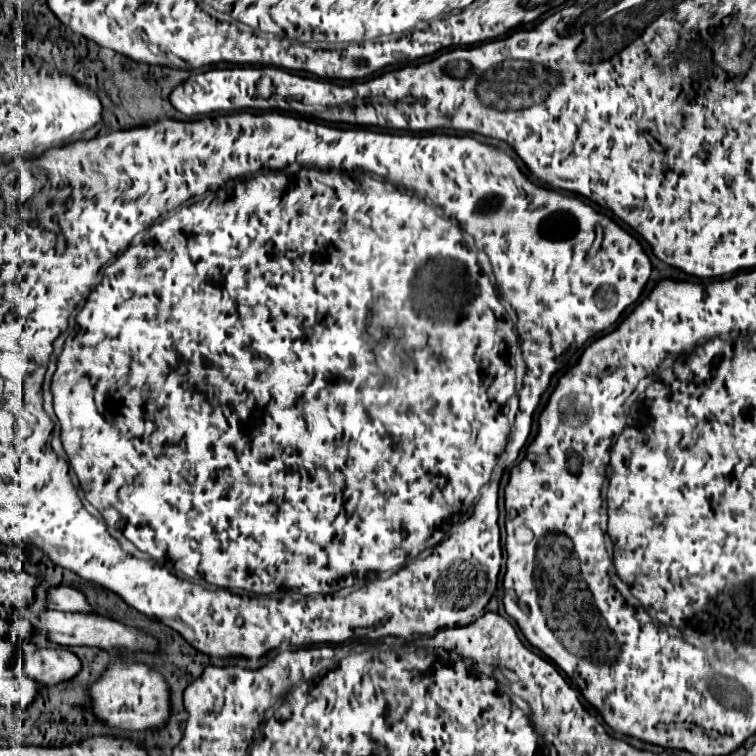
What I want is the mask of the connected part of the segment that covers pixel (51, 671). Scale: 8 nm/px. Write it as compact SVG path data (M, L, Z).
M42 648L22 660L22 670L44 686L70 680L80 670L80 660L66 648Z

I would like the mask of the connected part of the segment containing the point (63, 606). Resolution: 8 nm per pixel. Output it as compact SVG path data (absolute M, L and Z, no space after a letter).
M52 586L46 594L46 608L62 612L92 612L84 594L72 586Z

